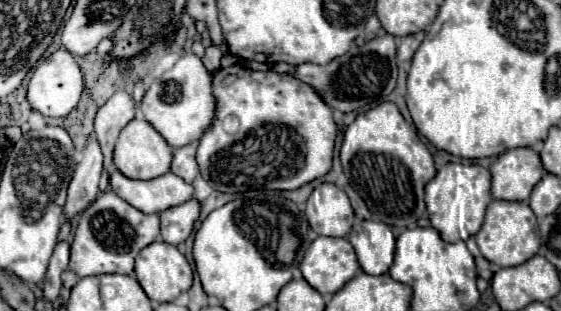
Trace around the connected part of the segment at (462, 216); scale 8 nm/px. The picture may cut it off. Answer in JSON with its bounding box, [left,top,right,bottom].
[425,164,491,242]

